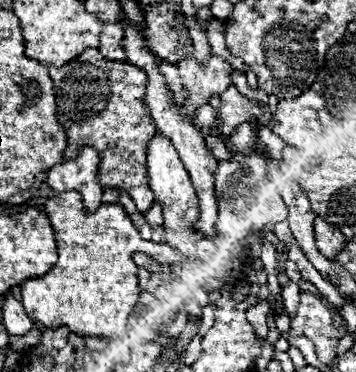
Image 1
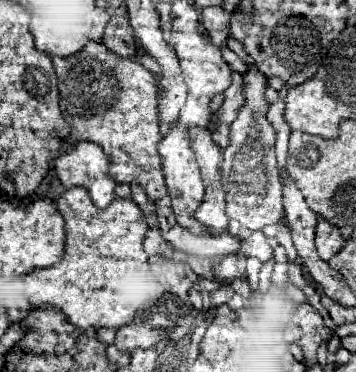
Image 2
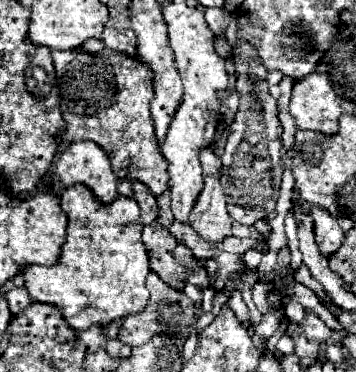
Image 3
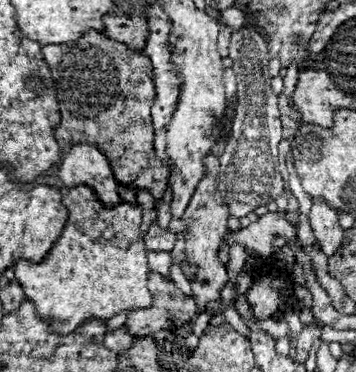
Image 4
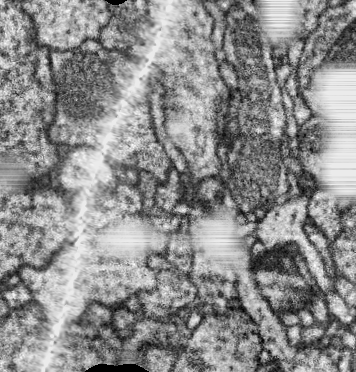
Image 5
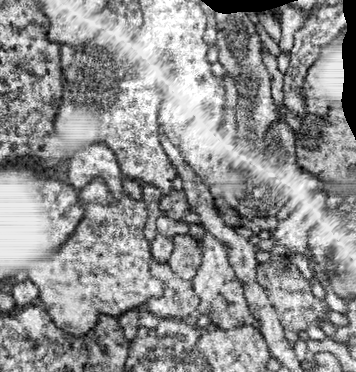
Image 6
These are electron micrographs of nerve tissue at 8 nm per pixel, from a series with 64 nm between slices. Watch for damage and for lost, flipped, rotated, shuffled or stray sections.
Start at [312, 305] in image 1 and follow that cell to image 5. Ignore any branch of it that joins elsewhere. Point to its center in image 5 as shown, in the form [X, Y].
[311, 336]

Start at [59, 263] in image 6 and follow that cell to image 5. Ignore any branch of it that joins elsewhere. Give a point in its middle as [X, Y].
[100, 256]

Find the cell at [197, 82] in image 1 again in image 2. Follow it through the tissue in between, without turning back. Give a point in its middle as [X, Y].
[205, 72]

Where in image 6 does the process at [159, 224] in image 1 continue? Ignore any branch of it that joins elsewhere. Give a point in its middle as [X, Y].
[175, 205]

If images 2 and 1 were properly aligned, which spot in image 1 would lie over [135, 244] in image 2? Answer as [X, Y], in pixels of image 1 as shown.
[124, 252]

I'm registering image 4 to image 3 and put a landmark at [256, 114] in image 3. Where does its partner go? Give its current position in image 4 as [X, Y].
[256, 111]

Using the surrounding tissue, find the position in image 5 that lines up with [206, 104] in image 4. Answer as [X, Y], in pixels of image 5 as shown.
[205, 98]

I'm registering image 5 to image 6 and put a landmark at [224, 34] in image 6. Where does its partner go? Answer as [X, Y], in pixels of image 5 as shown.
[232, 33]

